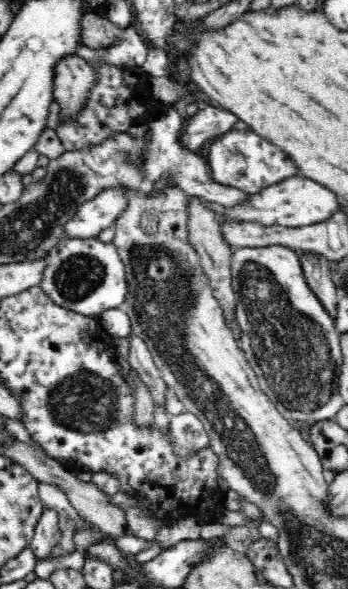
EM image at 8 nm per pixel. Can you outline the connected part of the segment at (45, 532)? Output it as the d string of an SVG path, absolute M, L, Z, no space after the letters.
M43 506L30 547L42 561L49 558L52 549L58 545L60 539L59 515L53 509Z

